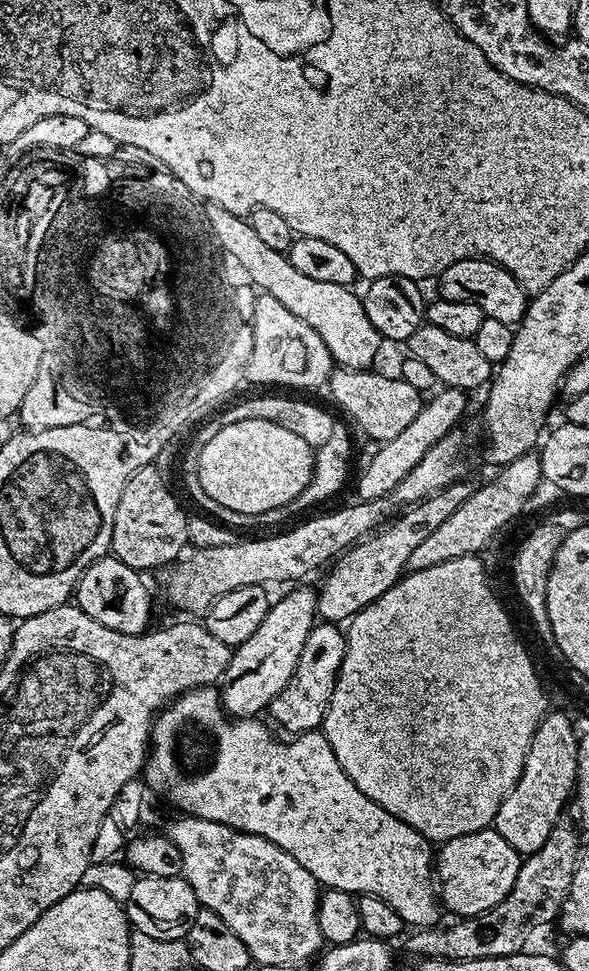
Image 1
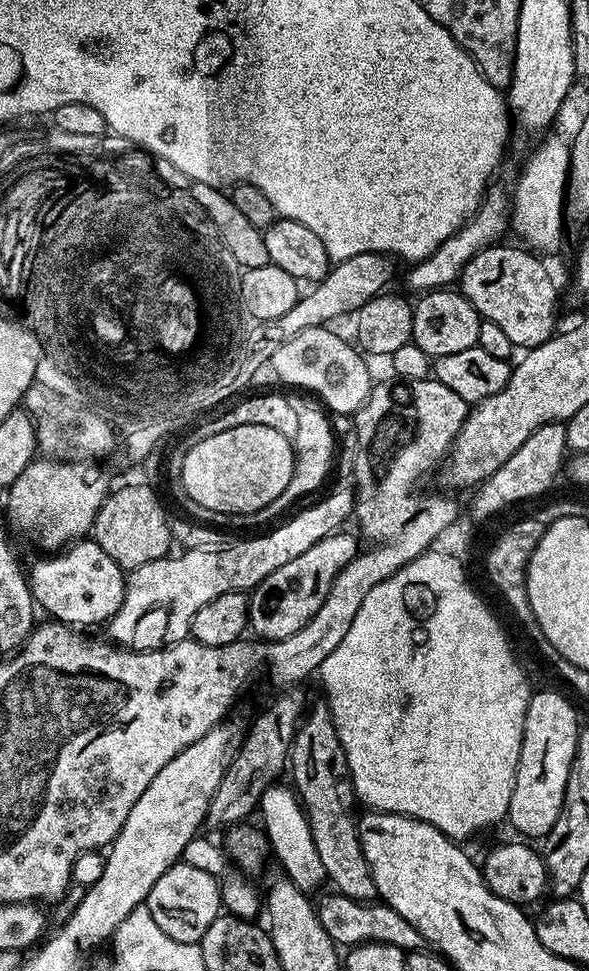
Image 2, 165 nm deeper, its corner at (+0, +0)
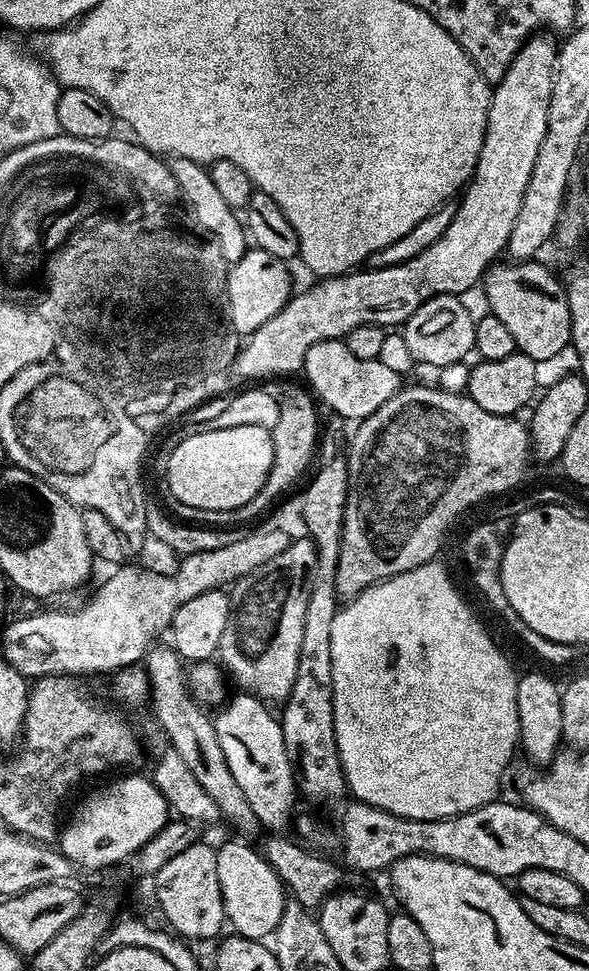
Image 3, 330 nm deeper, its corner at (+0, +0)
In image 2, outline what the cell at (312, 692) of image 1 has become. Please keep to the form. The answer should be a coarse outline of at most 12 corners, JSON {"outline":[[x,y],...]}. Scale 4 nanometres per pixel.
{"outline":[[299,687],[244,732],[208,812],[227,830],[289,767],[306,703]]}

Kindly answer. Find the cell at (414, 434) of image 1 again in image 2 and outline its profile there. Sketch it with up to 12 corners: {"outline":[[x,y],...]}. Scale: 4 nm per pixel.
{"outline":[[340,484],[261,536],[129,571],[107,639],[155,652],[189,639],[218,594],[247,593],[341,531]]}

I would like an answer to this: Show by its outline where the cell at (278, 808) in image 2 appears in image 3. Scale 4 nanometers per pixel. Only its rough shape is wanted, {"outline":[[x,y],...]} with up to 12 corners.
{"outline":[[236,694],[214,716],[226,766],[261,829],[293,823],[280,721]]}

